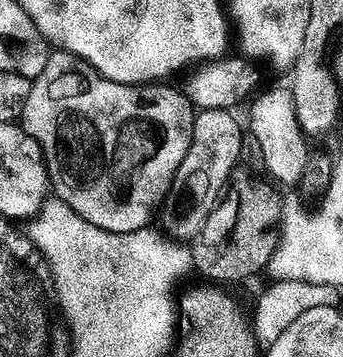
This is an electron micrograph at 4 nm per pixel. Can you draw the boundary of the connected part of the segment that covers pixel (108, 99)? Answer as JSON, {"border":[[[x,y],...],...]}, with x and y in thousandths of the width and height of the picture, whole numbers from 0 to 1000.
{"border":[[[184,143],[143,146],[134,188],[122,188],[122,210],[111,210],[93,227],[93,252],[70,291],[64,356],[117,403],[117,417],[128,429],[128,457],[140,468],[140,501],[160,549],[190,563],[227,602],[239,602],[239,613],[274,625],[274,636],[297,636],[324,653],[388,653],[423,639],[440,622],[431,616],[440,613],[443,594],[452,585],[458,594],[469,583],[510,482],[519,479],[522,459],[531,457],[534,437],[554,412],[566,325],[563,297],[534,258],[525,263],[501,249],[472,246],[478,244],[461,232],[434,232],[411,244],[332,232],[292,207],[271,182],[254,182],[242,160],[219,160],[213,148]]]}

